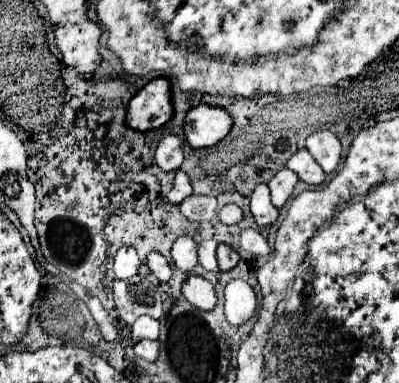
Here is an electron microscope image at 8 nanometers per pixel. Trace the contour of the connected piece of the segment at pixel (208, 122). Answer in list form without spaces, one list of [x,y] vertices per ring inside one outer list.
[[[197,105],[187,113],[183,133],[189,147],[193,149],[211,147],[229,133],[231,123],[233,121],[227,111],[211,105]]]

